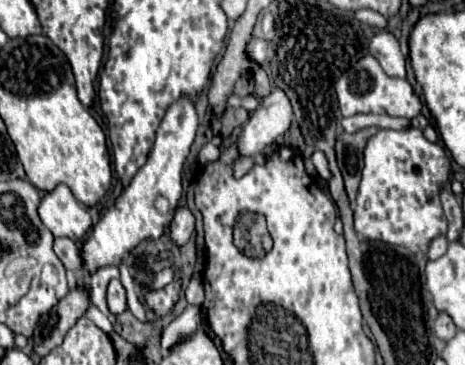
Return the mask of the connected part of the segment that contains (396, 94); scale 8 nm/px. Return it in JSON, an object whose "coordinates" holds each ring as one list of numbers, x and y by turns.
{"coordinates":[[364,56,340,76,340,80,336,82,336,96,338,96,338,108,342,116,374,112,374,114,390,114,390,116,402,116,412,120,414,116,420,114,422,108,422,102,414,94,410,82,388,76,374,56]]}

